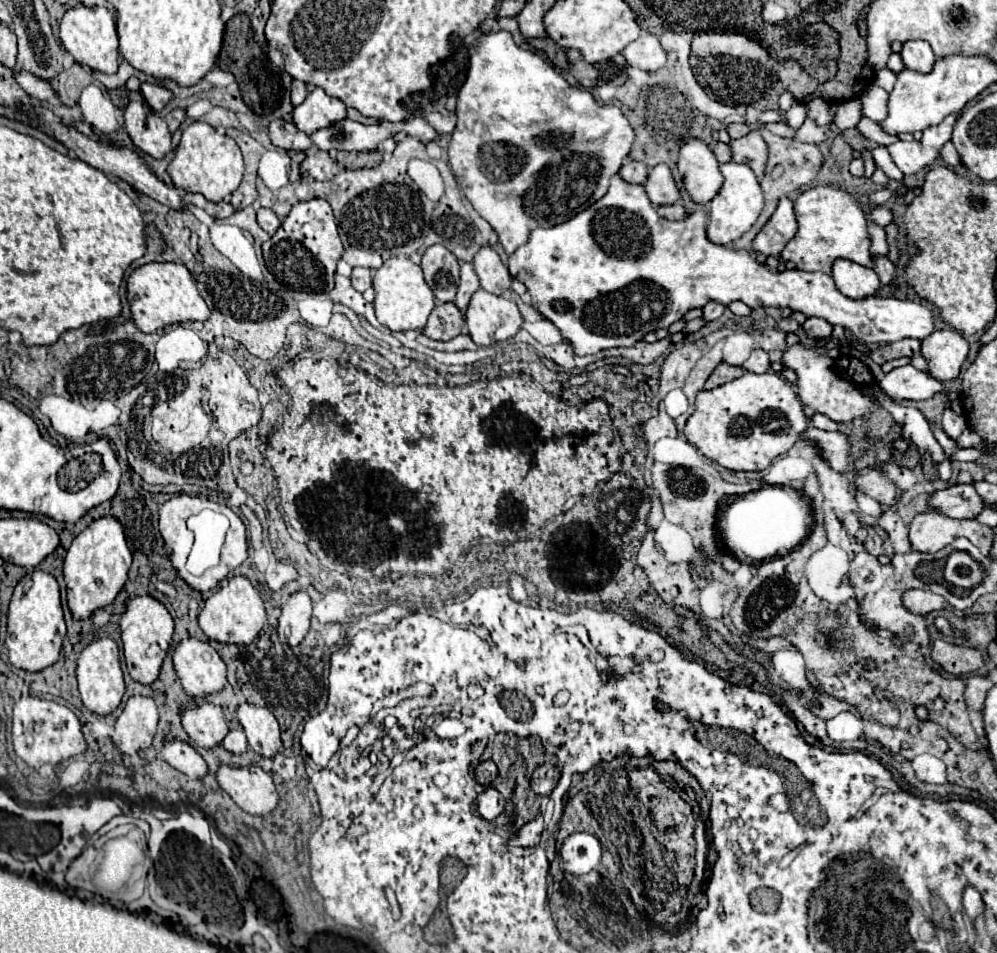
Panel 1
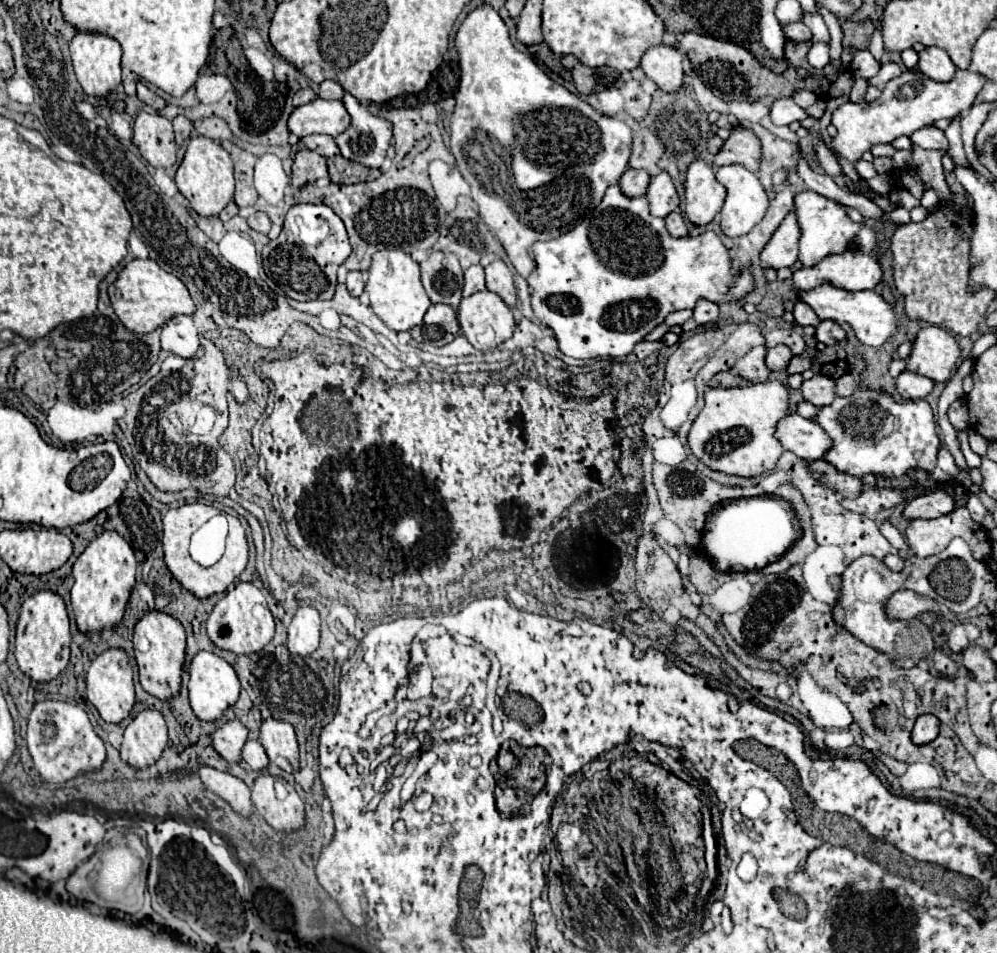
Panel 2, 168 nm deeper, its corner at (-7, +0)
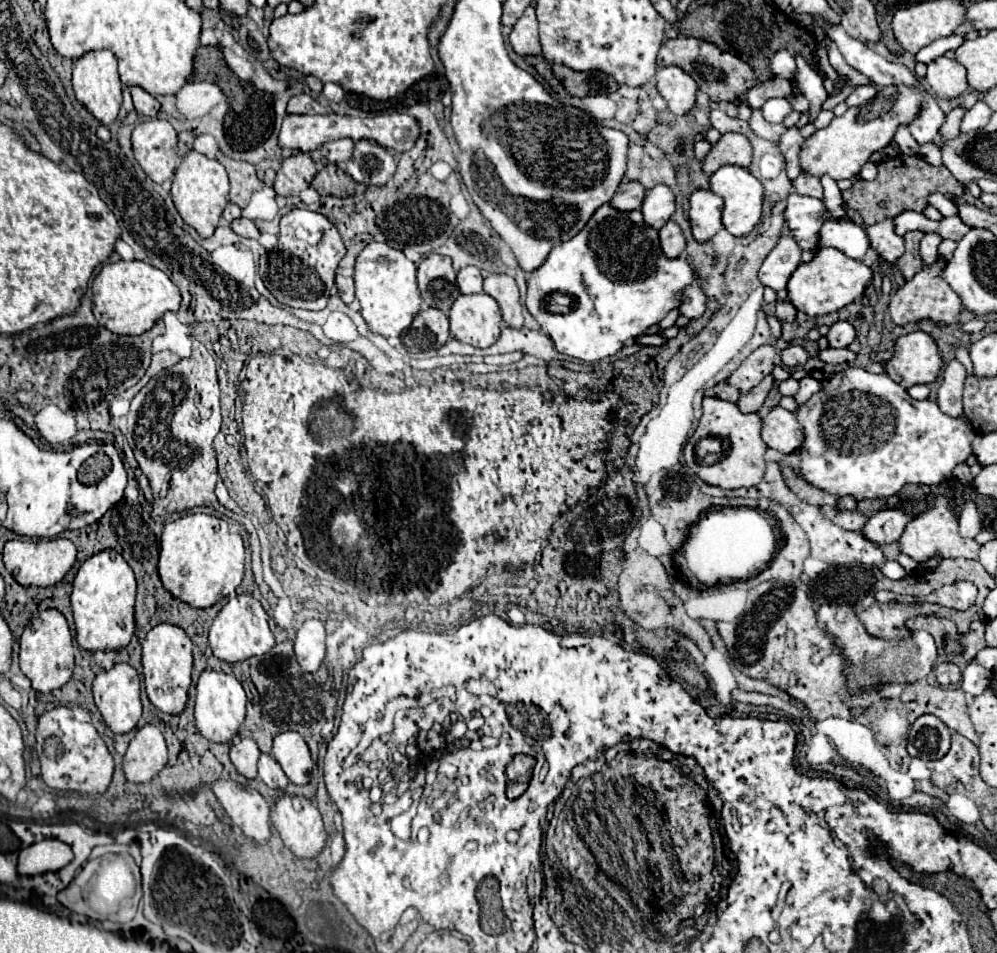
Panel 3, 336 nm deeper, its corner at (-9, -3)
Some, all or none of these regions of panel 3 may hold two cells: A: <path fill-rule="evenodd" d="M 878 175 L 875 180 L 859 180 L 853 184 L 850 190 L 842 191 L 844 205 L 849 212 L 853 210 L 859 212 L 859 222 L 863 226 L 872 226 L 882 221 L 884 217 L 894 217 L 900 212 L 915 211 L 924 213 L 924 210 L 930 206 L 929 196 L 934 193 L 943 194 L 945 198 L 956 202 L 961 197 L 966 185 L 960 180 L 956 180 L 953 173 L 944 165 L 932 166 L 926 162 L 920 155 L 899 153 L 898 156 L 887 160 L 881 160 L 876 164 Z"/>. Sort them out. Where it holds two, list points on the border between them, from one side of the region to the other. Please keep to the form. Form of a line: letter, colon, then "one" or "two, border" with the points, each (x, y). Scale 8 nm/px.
A: one

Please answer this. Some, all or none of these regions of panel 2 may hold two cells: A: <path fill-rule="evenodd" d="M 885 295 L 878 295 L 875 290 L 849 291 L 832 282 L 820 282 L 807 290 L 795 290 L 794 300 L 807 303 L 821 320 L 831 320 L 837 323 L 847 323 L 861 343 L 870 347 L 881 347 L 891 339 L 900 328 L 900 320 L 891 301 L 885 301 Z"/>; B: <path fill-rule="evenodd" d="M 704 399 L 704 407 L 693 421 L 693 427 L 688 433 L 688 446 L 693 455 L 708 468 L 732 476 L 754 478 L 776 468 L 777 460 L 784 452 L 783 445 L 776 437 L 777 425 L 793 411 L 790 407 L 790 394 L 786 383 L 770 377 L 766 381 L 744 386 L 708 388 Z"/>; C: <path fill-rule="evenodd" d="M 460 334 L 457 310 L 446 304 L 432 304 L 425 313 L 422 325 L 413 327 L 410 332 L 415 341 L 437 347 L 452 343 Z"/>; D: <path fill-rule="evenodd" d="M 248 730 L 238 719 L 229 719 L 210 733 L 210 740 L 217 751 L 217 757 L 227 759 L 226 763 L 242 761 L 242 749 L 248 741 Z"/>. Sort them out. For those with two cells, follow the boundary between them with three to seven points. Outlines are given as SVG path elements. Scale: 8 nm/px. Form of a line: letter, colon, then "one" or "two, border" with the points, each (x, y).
A: one
B: one
C: one
D: one

